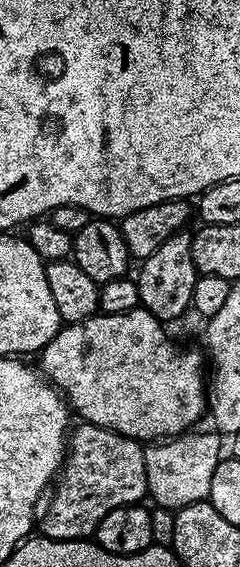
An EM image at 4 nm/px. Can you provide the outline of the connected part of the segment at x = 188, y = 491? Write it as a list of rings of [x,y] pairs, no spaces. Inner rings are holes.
[[[192,432],[187,436],[177,436],[144,446],[147,497],[153,498],[153,503],[157,507],[177,512],[188,505],[198,504],[207,499],[210,480],[214,480],[214,468],[218,468],[222,460],[222,453],[220,454],[222,438],[216,432],[196,433]]]

